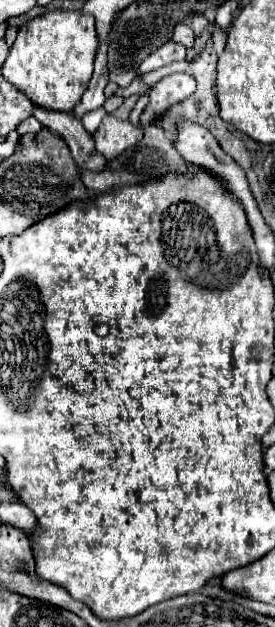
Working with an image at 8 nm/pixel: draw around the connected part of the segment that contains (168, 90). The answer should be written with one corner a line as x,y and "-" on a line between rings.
169,74
149,90
149,104
141,114
141,128
161,124
165,112
187,100
195,92
195,78
189,74

